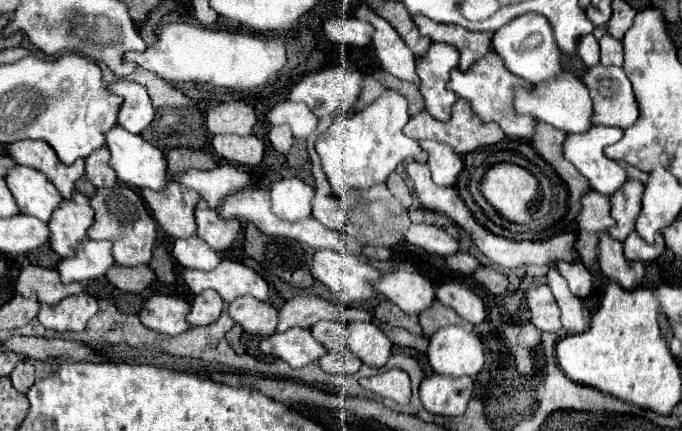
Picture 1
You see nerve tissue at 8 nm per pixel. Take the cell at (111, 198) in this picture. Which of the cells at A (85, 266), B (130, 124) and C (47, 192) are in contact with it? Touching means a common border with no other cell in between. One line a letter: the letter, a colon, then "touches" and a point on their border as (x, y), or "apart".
A: touches (108, 242)
B: apart
C: apart

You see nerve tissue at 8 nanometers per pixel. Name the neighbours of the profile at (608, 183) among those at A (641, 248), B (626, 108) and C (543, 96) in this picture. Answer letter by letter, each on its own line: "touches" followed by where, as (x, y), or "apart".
A: apart
B: touches (609, 125)
C: touches (582, 131)

